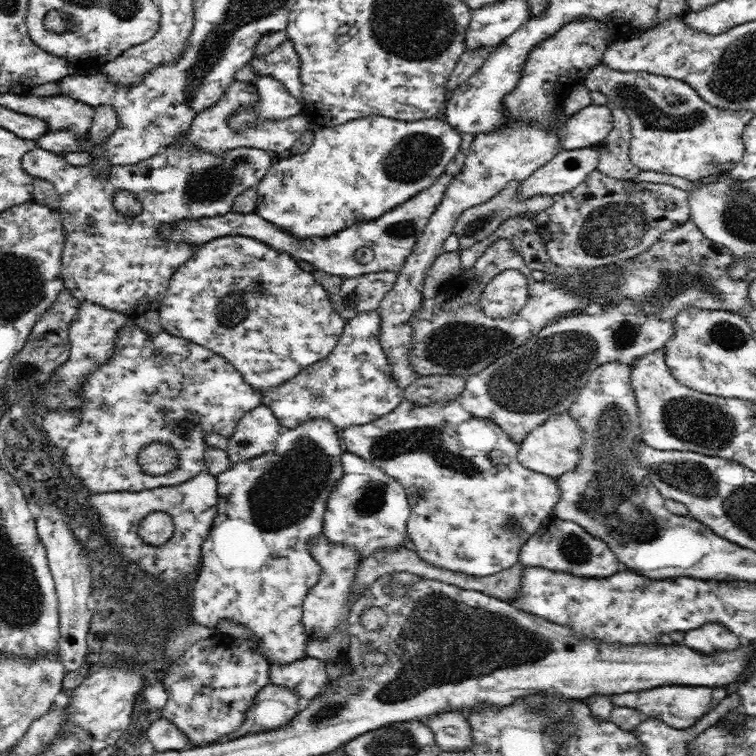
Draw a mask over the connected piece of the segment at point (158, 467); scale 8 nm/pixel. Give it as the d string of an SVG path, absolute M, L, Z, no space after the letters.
M156 441L141 450L138 455L138 464L148 475L163 476L173 472L179 466L178 453L170 445Z

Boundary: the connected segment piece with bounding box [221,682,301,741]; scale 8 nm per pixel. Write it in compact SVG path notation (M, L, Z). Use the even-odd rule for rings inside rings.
M270 682L256 695L237 734L228 735L221 741L286 726L299 713L300 704L301 700L293 690Z

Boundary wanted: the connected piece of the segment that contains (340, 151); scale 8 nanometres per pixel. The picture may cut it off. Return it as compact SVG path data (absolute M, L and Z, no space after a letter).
M366 116L334 127L314 130L310 148L299 155L276 160L257 184L254 212L264 220L292 235L296 240L312 236L332 236L365 220L377 219L399 204L425 191L441 174L448 162L460 152L462 136L435 117L406 122L386 116Z

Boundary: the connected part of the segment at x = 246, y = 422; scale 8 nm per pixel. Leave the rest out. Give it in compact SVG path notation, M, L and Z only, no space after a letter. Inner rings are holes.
M260 403L240 419L225 451L232 464L272 452L283 428L272 409Z

